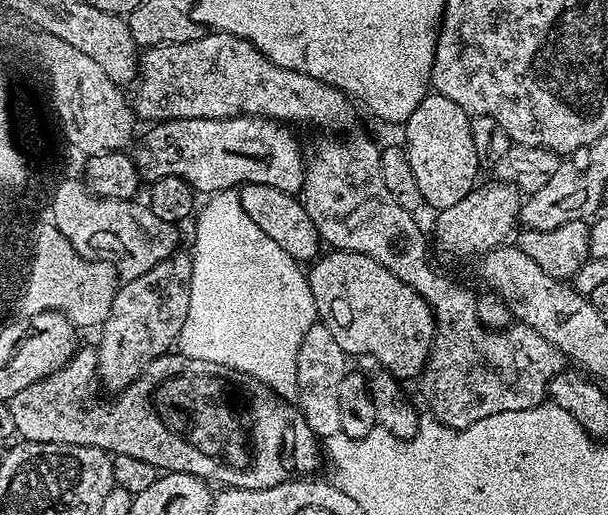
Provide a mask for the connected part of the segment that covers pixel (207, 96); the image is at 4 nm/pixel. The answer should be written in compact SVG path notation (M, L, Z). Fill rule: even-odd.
M215 30L203 33L200 38L187 43L145 48L140 55L137 87L138 92L134 97L132 95L132 106L139 120L231 119L237 115L262 115L265 119L276 119L287 125L299 123L302 127L315 127L318 131L335 131L338 135L320 140L314 152L311 155L309 152L304 167L306 212L308 217L312 217L312 225L316 225L323 244L331 243L329 246L339 251L360 253L380 261L380 265L396 273L400 281L416 289L416 293L424 297L434 312L434 345L430 348L430 360L426 362L426 368L420 376L426 403L434 414L431 416L446 427L463 431L468 425L476 425L476 421L484 421L484 417L541 407L547 402L550 383L554 376L564 370L564 356L551 343L544 341L536 329L528 329L528 325L523 323L514 321L501 329L487 327L478 316L475 292L462 291L458 284L437 275L426 264L426 235L418 228L414 220L417 218L396 205L392 193L388 193L384 186L384 176L380 174L382 152L379 144L374 144L358 128L351 96L324 81L316 81L316 77L308 77L299 71L276 65L246 39Z

